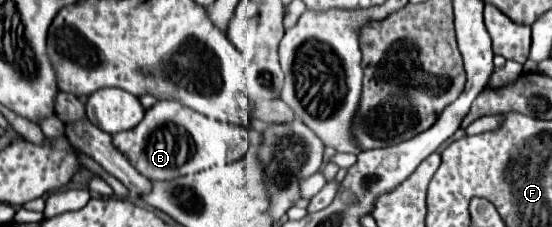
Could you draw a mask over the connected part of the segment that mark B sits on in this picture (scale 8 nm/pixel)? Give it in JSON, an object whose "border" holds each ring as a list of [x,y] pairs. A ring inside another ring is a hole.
{"border":[[[162,100],[146,110],[142,122],[128,132],[112,136],[114,146],[146,176],[148,180],[174,180],[178,176],[196,174],[216,164],[240,160],[250,148],[248,128],[210,120],[178,102]]]}

